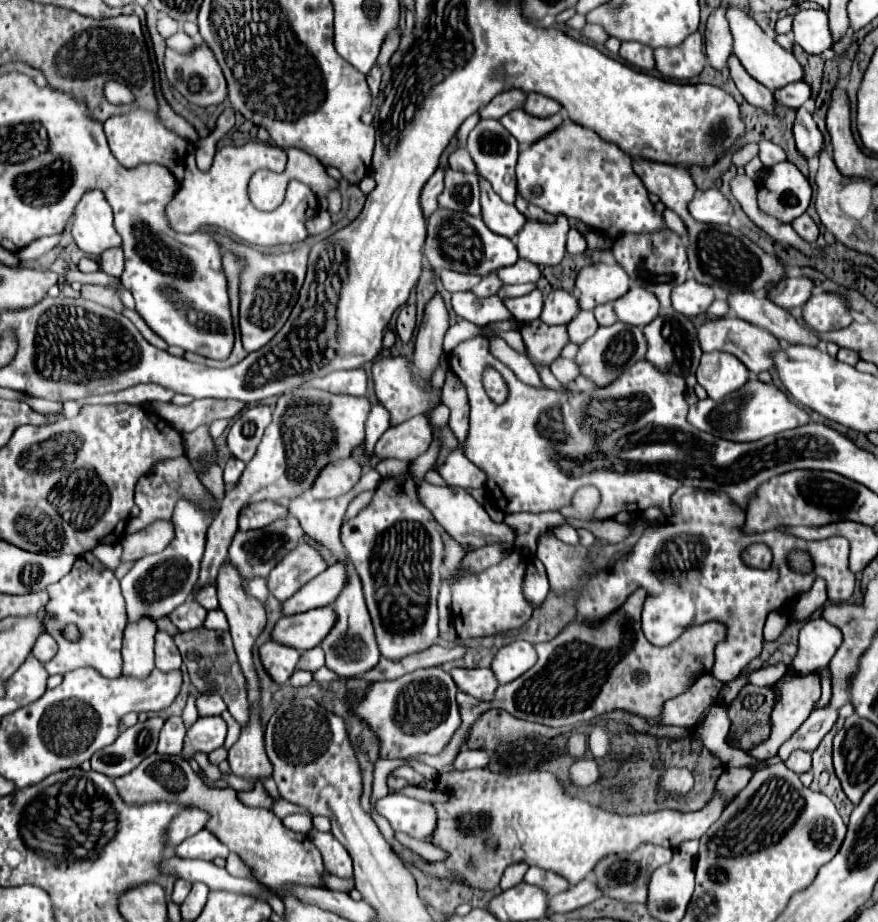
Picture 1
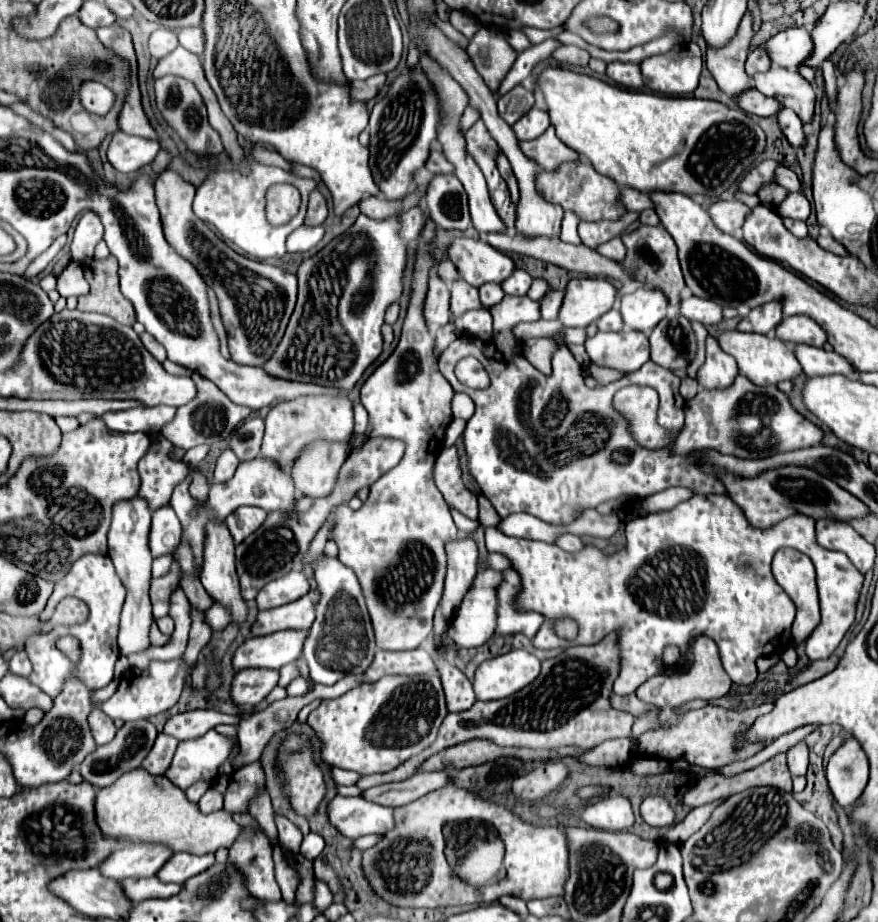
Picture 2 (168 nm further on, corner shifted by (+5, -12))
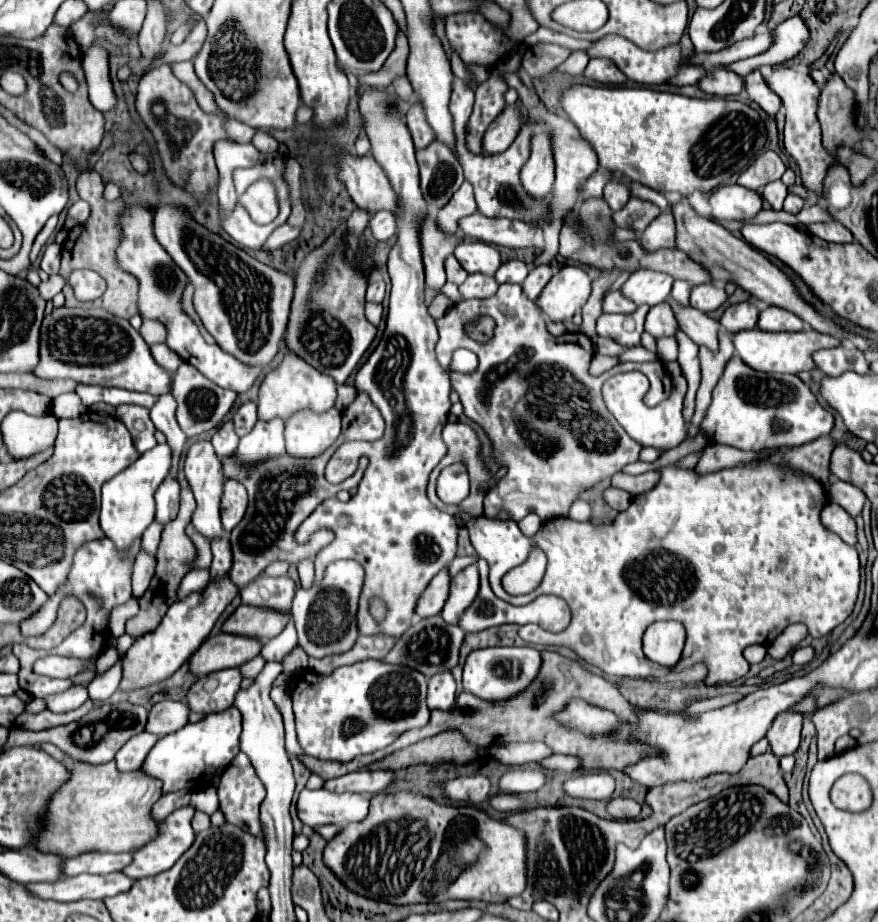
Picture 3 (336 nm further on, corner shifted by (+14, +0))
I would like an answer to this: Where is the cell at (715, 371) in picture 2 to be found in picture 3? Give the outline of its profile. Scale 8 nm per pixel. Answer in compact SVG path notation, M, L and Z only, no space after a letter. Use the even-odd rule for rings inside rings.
M671 296L667 298L677 322L679 322L679 328L699 346L707 346L709 350L717 350L717 330L719 330L719 324L709 318L705 312L699 312L697 308L693 306L681 306L679 302L675 302Z

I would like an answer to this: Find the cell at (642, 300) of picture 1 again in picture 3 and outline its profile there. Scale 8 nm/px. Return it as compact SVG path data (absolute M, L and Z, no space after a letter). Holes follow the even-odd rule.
M639 268L631 274L631 278L621 286L623 294L629 296L635 304L655 306L663 302L673 286L673 276L649 268Z

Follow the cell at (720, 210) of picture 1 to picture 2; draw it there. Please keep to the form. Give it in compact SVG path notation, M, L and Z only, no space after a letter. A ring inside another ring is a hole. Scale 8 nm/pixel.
M718 200L708 208L708 214L716 228L726 234L734 234L742 228L746 212L750 212L750 208L738 200Z

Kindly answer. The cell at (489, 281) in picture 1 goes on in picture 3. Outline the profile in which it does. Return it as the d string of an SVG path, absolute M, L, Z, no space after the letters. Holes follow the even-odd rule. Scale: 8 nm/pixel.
M469 274L469 278L459 286L461 298L491 298L497 292L499 284L491 276Z

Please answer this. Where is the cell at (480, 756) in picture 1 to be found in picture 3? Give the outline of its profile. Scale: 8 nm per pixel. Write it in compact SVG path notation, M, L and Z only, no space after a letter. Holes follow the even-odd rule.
M361 770L353 774L345 774L333 780L327 780L323 784L325 790L329 792L359 792L359 794L379 794L387 790L395 780L393 772L383 772L383 770Z

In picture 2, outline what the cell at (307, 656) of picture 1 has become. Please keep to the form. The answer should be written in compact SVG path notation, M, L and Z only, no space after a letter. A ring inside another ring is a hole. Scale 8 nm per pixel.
M286 664L286 666L282 666L280 668L280 686L282 688L286 688L294 678L300 678L302 674L300 674L300 668L296 666L296 664Z

